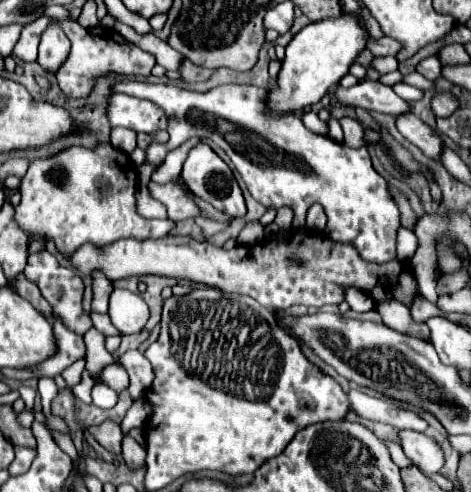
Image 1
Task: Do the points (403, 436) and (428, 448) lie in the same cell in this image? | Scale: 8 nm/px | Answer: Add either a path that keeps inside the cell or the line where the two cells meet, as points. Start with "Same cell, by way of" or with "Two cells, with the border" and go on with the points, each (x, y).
Same cell, by way of (416, 444)

